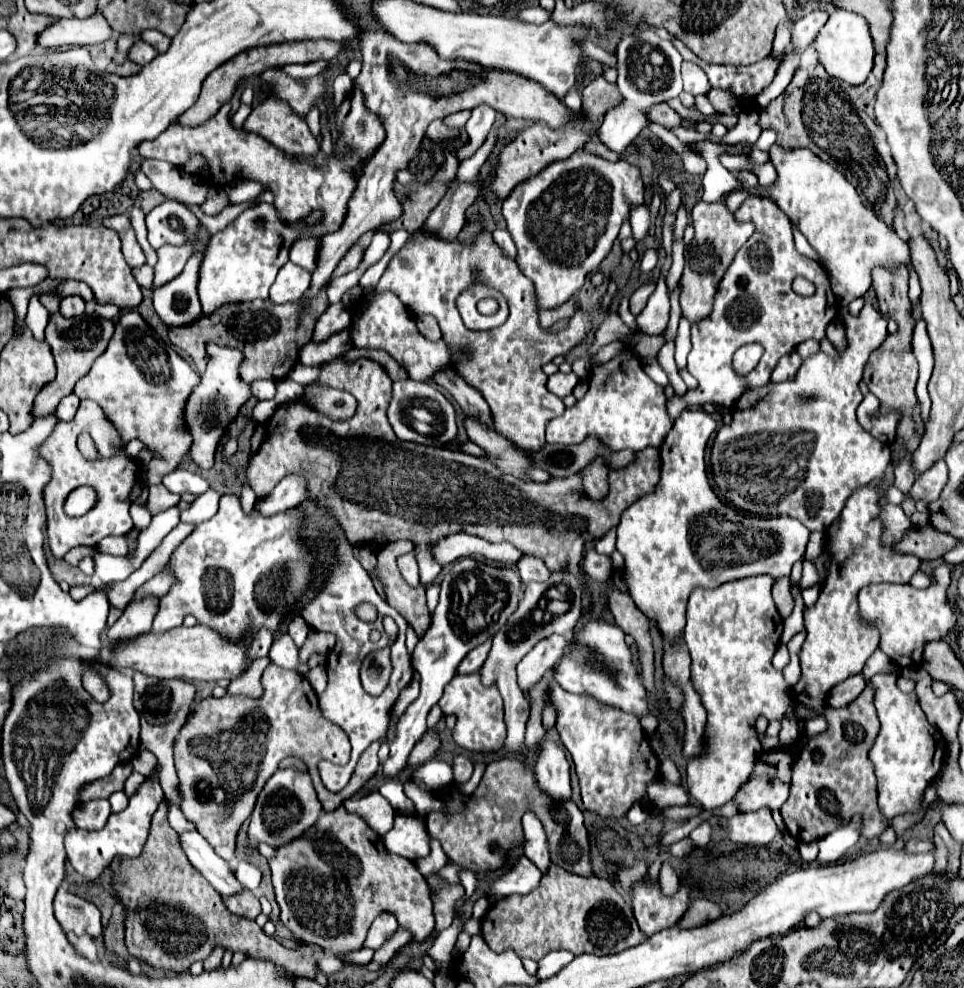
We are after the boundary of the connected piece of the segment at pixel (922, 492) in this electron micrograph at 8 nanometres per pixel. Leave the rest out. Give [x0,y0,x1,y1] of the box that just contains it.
[910,459,948,503]

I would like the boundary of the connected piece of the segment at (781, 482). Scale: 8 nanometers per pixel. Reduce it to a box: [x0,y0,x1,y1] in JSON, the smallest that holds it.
[710,303,890,531]

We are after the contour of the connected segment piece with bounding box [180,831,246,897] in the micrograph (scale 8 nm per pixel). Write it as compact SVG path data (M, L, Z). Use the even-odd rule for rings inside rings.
M196 831L182 833L180 835L180 843L182 843L182 847L184 847L190 863L212 883L212 887L222 897L228 897L228 895L234 895L246 890L243 885L240 885L236 881L236 877L232 877L234 885L226 881L228 871L222 865L228 865L228 863L212 851L212 847L208 845L208 841L200 833L196 833Z

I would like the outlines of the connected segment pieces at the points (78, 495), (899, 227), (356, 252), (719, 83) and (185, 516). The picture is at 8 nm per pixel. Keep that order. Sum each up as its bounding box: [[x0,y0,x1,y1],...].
[[64,487,98,517],[894,204,910,243],[332,231,372,277],[672,39,788,109],[180,491,220,525]]

